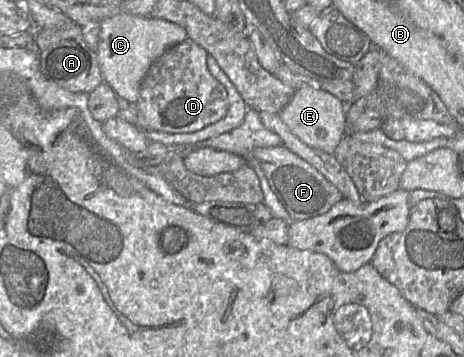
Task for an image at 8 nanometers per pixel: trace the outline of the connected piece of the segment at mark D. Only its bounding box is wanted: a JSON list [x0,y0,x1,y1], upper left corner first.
[136,39,228,133]

